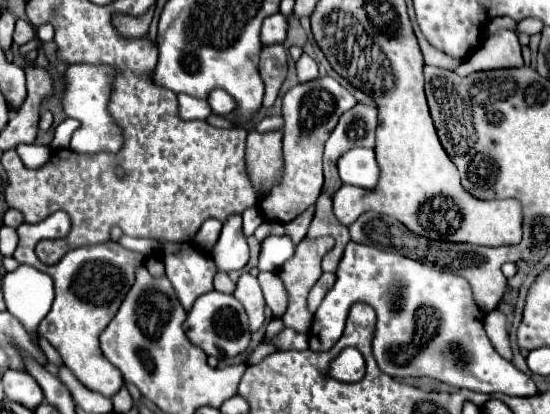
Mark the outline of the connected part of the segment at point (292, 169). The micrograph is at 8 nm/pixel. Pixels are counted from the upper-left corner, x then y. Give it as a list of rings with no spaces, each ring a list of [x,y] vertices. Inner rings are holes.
[[[319,77],[311,83],[295,85],[283,97],[283,175],[261,199],[259,209],[265,221],[289,223],[315,205],[323,187],[323,147],[339,117],[355,105],[355,97],[333,77]]]

